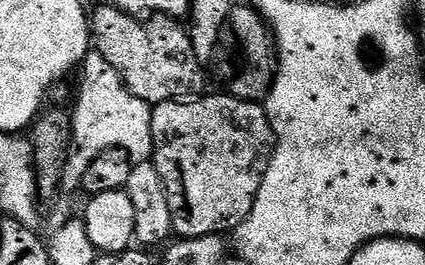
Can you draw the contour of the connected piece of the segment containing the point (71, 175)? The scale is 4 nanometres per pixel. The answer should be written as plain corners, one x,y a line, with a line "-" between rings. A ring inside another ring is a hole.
91,50
81,64
82,88
78,91
78,104
72,107
72,131
76,136
76,149
71,150
65,171
62,173
61,190
78,191
82,185
88,165
104,149
124,149
135,163
147,162
154,154
152,141
151,104
136,97
124,85
120,73
100,57
100,53

